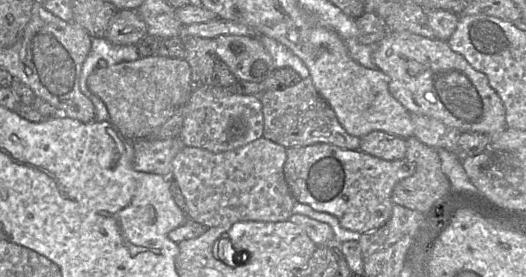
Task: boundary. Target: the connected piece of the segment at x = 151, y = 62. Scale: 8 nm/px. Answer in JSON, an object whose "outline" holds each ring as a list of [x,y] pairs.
{"outline":[[[159,55],[107,67],[98,65],[88,76],[87,85],[106,105],[110,123],[131,141],[148,138],[188,101],[194,88],[185,59]]]}

